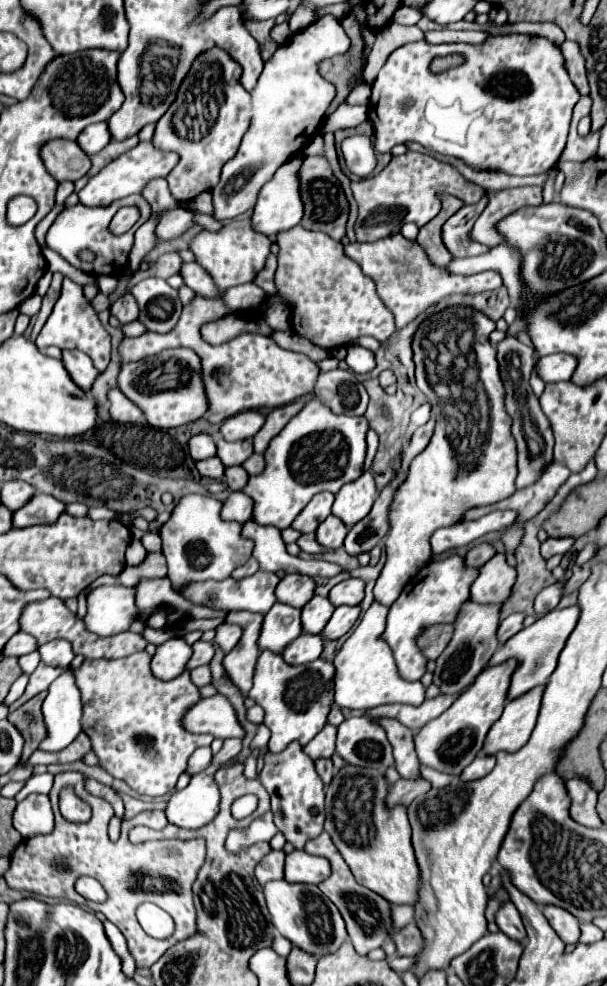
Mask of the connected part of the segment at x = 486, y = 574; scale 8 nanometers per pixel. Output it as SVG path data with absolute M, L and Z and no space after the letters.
M496 553L480 567L480 577L472 583L472 601L482 605L504 605L516 583L516 569L506 563L504 553Z

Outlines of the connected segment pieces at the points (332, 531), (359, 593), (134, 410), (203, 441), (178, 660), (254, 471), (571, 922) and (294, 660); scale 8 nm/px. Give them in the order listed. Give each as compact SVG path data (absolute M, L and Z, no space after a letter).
M330 515L326 521L322 521L316 531L316 539L320 541L320 545L324 545L330 551L342 547L346 535L348 535L348 527L336 515Z
M350 577L350 579L334 585L330 589L328 599L336 607L340 607L340 605L360 605L360 601L364 599L364 581Z
M112 389L108 393L108 401L110 401L110 415L112 415L112 419L116 419L120 423L136 423L136 425L144 425L146 423L144 413L132 401L128 401L120 393L120 389Z
M194 435L190 439L190 457L196 461L216 455L216 441L210 435Z
M176 637L158 647L156 655L152 657L152 671L156 673L156 677L172 681L184 673L186 663L190 659L192 659L192 645L188 645L182 637Z
M254 453L246 463L244 463L244 469L250 473L250 475L260 475L266 467L266 461L264 461L264 455L258 455Z
M542 905L542 911L548 917L548 923L552 925L552 929L556 929L556 933L560 935L560 939L564 943L572 943L572 945L578 943L580 923L572 913L568 913L556 905Z
M304 633L304 637L300 637L300 641L292 643L282 653L282 657L290 665L306 665L306 663L312 663L312 661L320 659L322 651L324 651L324 639L322 637L312 637L308 633Z

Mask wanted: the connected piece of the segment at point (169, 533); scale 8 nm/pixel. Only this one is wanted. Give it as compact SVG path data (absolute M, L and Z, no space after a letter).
M190 493L180 499L174 507L170 519L160 527L162 553L168 561L168 577L172 587L180 587L188 581L222 581L230 573L244 565L254 549L254 541L242 535L242 523L224 521L220 517L222 501L210 495Z

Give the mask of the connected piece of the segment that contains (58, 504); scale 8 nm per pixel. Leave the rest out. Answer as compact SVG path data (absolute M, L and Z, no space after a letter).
M38 493L38 497L32 497L32 501L28 501L28 505L14 511L14 527L24 529L32 525L56 523L60 513L64 511L66 511L66 505L62 501L58 501L52 495Z

